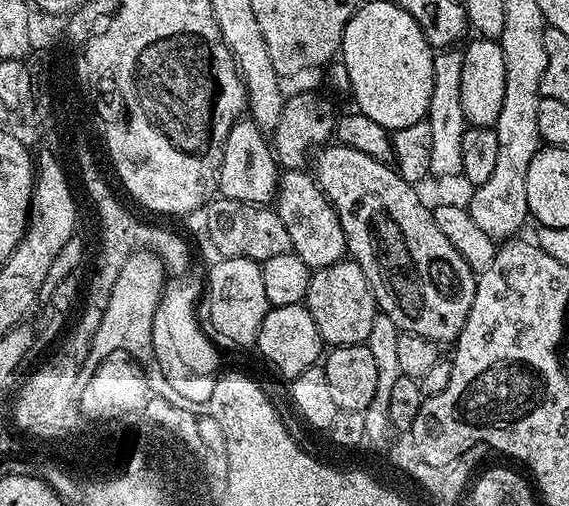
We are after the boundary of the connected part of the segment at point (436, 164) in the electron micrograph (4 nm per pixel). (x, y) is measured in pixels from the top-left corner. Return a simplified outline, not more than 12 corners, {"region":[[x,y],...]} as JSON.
{"region":[[464,50],[433,56],[430,176],[463,169]]}

